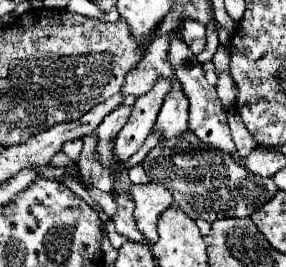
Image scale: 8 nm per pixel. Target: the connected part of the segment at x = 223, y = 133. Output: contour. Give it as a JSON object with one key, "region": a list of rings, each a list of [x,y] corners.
{"region":[[[170,35],[170,49],[168,49],[168,61],[174,69],[174,79],[178,79],[178,83],[182,83],[182,91],[190,101],[190,131],[194,131],[198,135],[198,139],[202,139],[204,143],[228,151],[230,155],[234,155],[236,159],[240,159],[236,155],[234,149],[234,141],[230,137],[230,127],[226,121],[226,109],[222,107],[216,89],[206,81],[204,71],[200,67],[200,63],[196,61],[196,55],[186,47],[186,43],[178,37],[178,35]]]}

